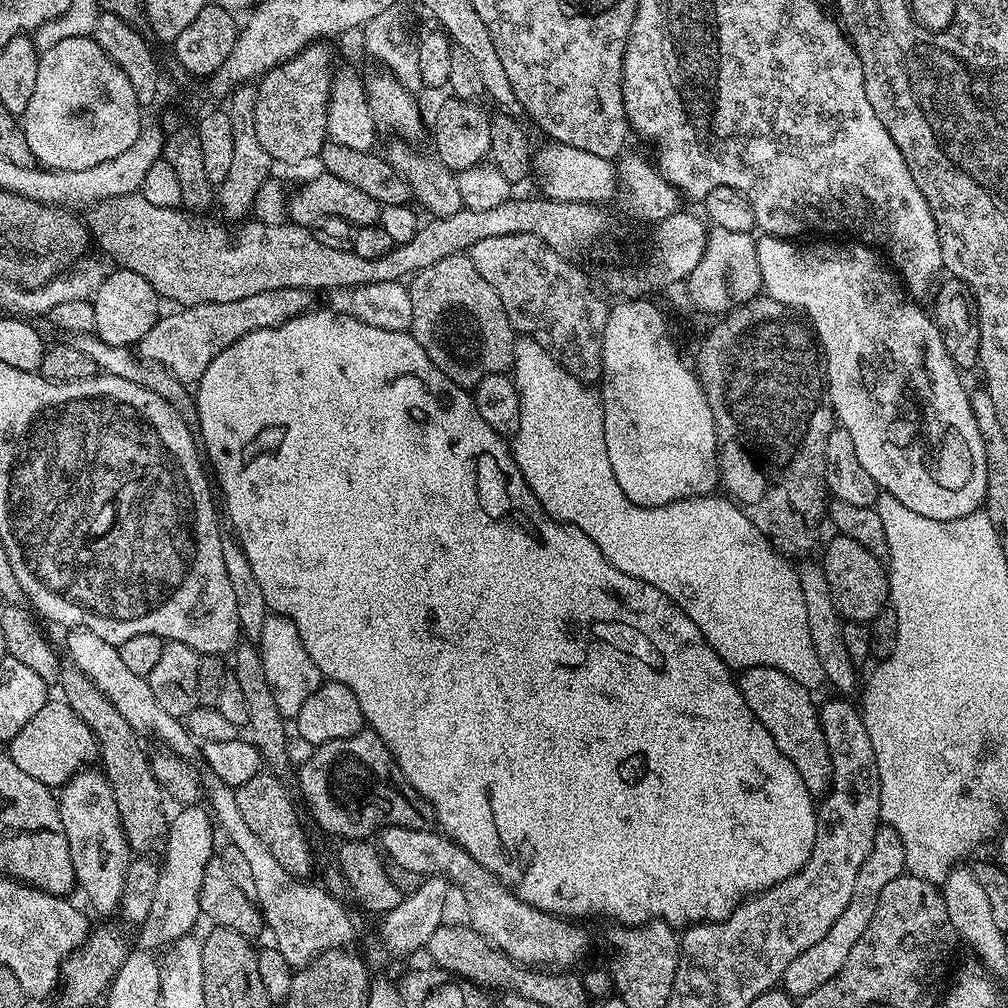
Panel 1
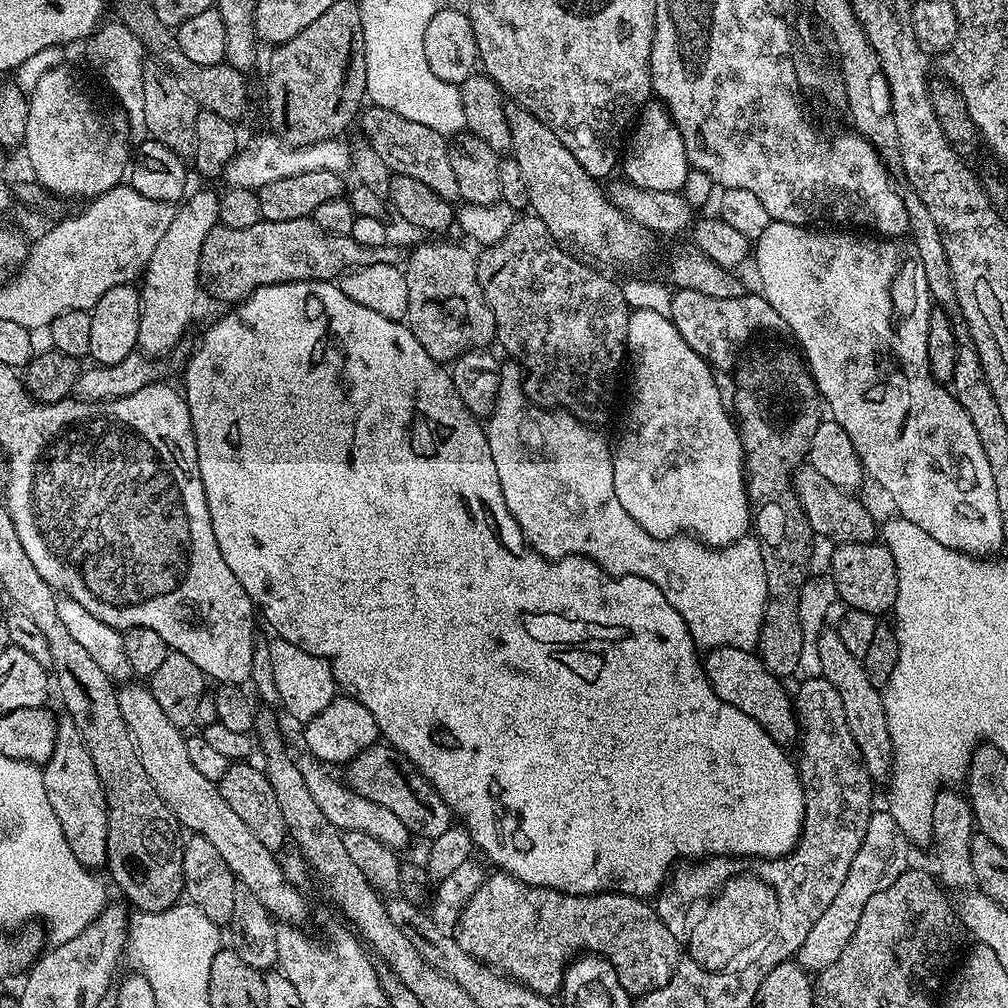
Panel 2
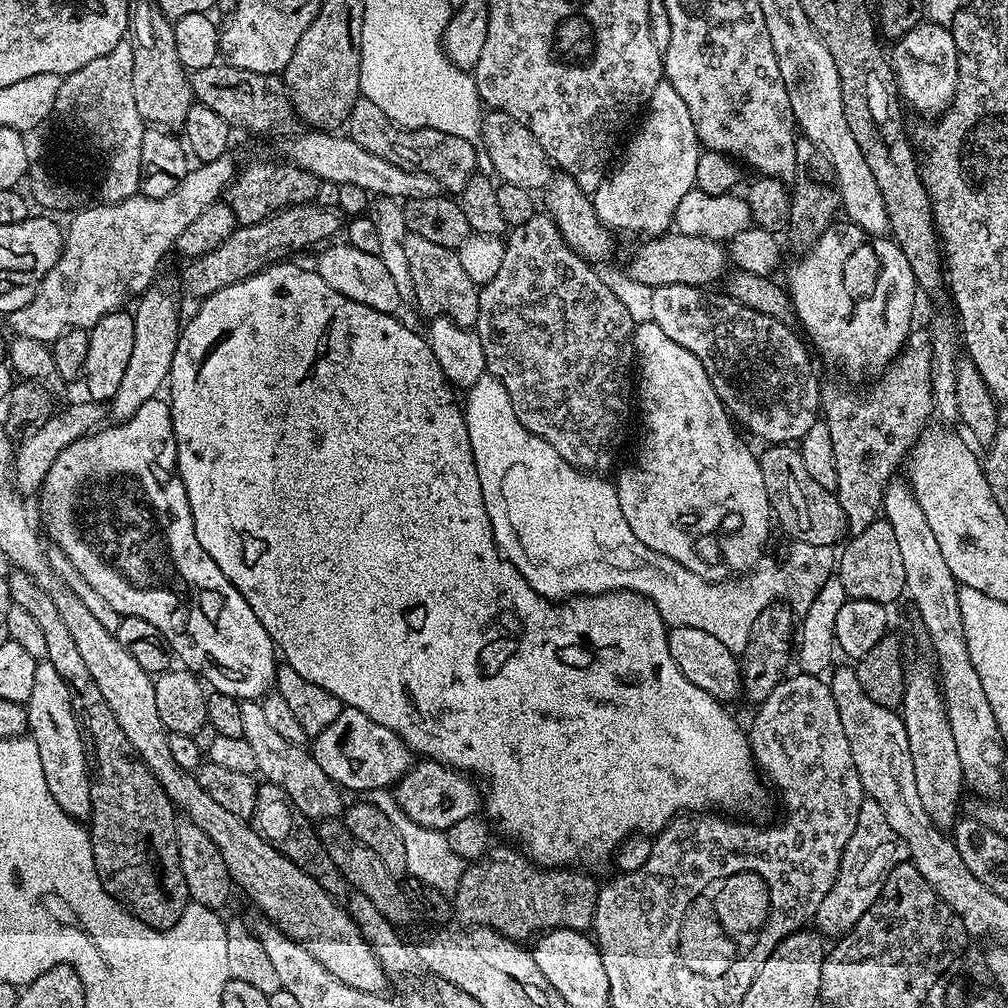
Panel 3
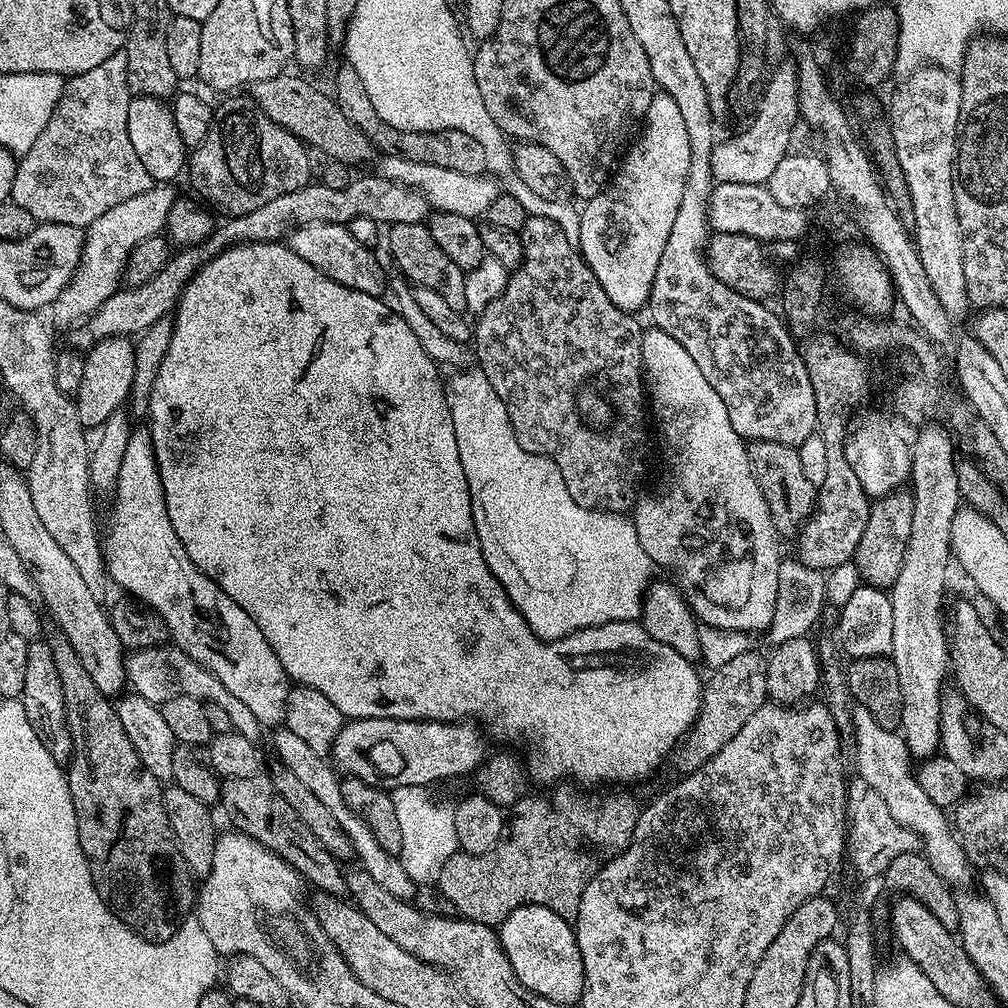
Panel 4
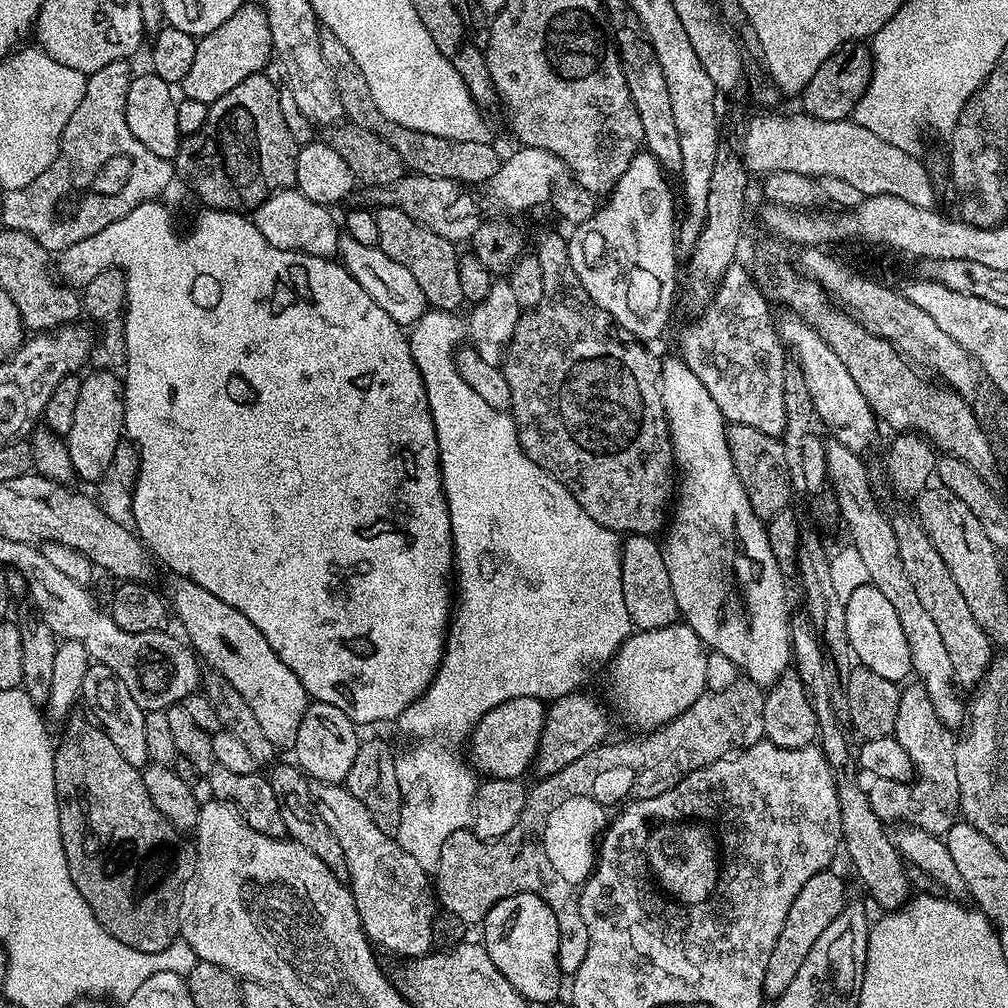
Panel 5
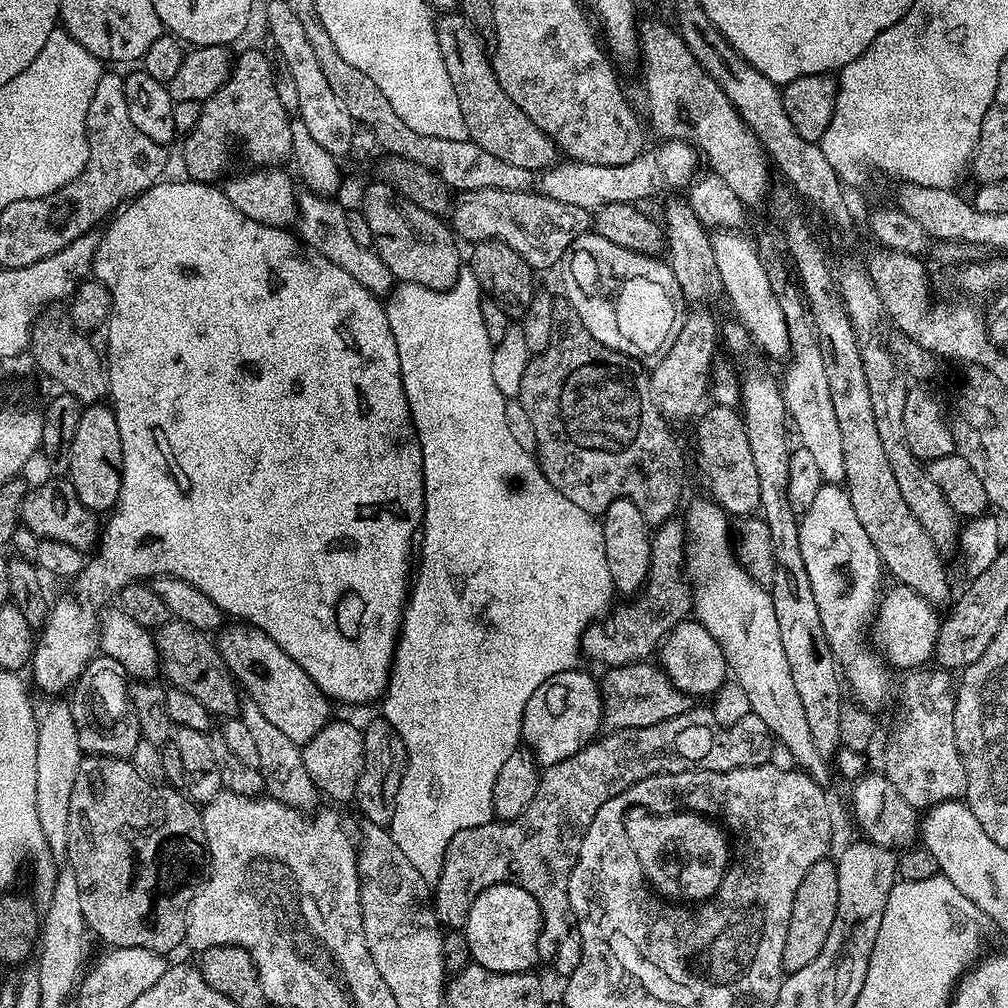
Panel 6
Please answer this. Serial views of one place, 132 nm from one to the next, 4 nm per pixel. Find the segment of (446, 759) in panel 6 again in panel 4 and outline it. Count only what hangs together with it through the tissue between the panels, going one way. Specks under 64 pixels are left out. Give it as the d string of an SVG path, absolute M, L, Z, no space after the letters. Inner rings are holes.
M460 370L452 377L447 377L446 391L448 393L448 409L450 418L454 422L454 438L458 438L458 458L462 458L462 470L466 474L466 482L470 486L472 495L472 513L476 523L476 533L478 542L482 546L482 554L486 558L486 566L498 578L500 585L506 590L510 602L526 618L530 630L540 640L545 642L550 640L561 640L572 632L577 632L583 628L593 628L606 622L618 622L619 620L639 621L642 616L644 597L653 583L654 565L652 559L642 550L642 542L638 542L638 530L635 524L627 515L619 512L601 512L594 508L583 508L570 498L570 490L566 490L566 482L562 482L562 474L558 466L549 456L536 456L533 452L522 450L514 438L514 430L510 418L506 414L506 406L502 406L502 398L494 394L494 386L486 378L486 374L479 370ZM402 786L391 789L394 811L398 813L398 826L402 830L402 850L398 853L401 866L412 883L435 885L442 874L442 866L455 856L460 843L458 833L454 831L455 807L450 803L443 804L431 796L424 786Z

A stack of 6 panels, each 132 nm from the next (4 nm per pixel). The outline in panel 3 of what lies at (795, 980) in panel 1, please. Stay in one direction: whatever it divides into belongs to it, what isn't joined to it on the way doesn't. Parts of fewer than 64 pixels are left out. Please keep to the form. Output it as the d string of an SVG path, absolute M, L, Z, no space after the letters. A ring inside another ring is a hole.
M865 798L862 810L858 810L858 826L854 826L854 834L850 834L850 842L846 842L834 886L830 886L826 898L818 902L815 927L825 937L839 938L848 935L858 918L862 918L862 914L866 914L866 910L874 906L890 870L894 870L894 866L899 864L909 863L909 860L906 842L902 842L902 838L894 834L890 822L886 822L886 814L882 814L882 806Z

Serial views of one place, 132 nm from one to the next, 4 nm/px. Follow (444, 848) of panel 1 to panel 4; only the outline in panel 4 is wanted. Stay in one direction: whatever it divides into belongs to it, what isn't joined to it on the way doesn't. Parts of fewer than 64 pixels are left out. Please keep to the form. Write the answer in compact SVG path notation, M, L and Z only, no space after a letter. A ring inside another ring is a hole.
M165 642L158 648L137 648L124 661L124 669L128 675L128 684L131 691L137 696L146 698L153 706L164 704L175 696L189 696L203 700L205 704L222 706L232 723L232 731L242 734L246 738L254 741L261 739L262 725L256 721L250 706L242 702L239 698L234 698L210 670L206 670L190 654L186 654L182 649Z

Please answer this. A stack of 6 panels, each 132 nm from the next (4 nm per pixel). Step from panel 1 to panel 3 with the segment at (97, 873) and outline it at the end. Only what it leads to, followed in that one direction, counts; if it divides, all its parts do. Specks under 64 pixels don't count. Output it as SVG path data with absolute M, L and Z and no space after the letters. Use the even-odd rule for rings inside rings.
M41 659L34 670L34 694L26 705L30 738L38 746L38 758L42 758L42 774L46 774L46 786L71 820L87 821L92 815L90 806L90 756L86 751L86 737L76 721L72 705L72 691L62 682L58 670Z

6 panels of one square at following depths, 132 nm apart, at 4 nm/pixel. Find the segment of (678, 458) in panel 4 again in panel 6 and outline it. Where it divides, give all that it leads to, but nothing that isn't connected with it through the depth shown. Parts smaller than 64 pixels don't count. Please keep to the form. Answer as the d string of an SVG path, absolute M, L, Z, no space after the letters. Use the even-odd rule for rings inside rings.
M703 499L694 501L688 508L684 545L684 567L686 579L692 589L692 612L695 619L712 635L714 642L722 646L722 654L735 683L740 684L742 690L746 690L746 698L750 698L751 713L762 718L773 737L789 748L799 771L805 772L817 784L827 785L830 764L818 750L818 746L814 746L814 737L806 723L806 714L802 710L802 702L798 699L798 690L794 686L794 677L790 674L790 666L786 662L786 650L782 650L782 638L778 635L778 618L774 614L772 593L765 585L758 583L736 559L728 513L715 500Z

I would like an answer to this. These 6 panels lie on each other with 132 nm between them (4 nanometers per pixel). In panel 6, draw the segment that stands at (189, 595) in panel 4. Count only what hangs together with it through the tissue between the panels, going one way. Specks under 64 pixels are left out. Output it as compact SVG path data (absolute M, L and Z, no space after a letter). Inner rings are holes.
M232 622L226 628L219 633L218 647L243 695L255 702L258 710L262 710L267 720L278 726L290 742L301 746L308 744L310 738L314 738L314 734L318 734L318 730L329 722L328 697L314 686L310 674L306 674L306 670L302 670L302 666L298 666L298 662L294 662L294 658L290 658L278 642L274 642L274 638L243 622Z

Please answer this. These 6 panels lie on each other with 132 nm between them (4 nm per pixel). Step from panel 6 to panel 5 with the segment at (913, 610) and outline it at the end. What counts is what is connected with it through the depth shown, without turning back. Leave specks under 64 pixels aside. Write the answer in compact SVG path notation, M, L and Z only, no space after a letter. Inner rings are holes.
M872 583L859 586L848 603L845 603L845 614L851 655L861 665L879 677L895 682L907 681L913 675L910 642L906 642L906 634L902 634L902 622L898 622L898 613L882 595L882 590L878 590Z

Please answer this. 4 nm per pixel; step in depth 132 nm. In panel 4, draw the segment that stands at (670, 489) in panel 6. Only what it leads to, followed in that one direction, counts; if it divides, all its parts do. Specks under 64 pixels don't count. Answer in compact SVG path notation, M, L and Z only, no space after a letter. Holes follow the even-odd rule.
M529 215L527 222L520 227L519 238L524 247L524 260L519 268L509 275L508 285L501 296L479 313L477 324L474 324L474 360L479 371L486 374L490 386L494 386L494 394L502 398L502 406L506 406L506 414L512 423L514 438L522 450L533 452L536 456L549 456L558 466L562 474L562 482L566 482L566 490L570 490L570 498L583 508L594 508L601 512L627 513L637 499L636 487L644 476L644 463L648 460L648 428L644 425L644 408L646 412L646 389L644 387L644 363L642 362L642 338L644 332L637 317L630 312L623 312L602 290L598 278L590 270L590 266L580 255L577 245L568 241L568 236L552 220L544 216Z

